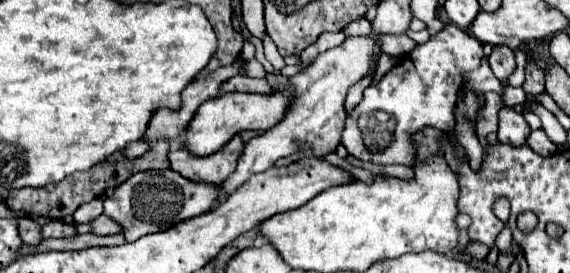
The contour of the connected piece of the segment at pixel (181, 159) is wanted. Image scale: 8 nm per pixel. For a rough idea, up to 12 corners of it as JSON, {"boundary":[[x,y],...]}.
{"boundary":[[236,134],[220,152],[168,152],[172,170],[188,180],[220,184],[234,172],[244,142]]}

